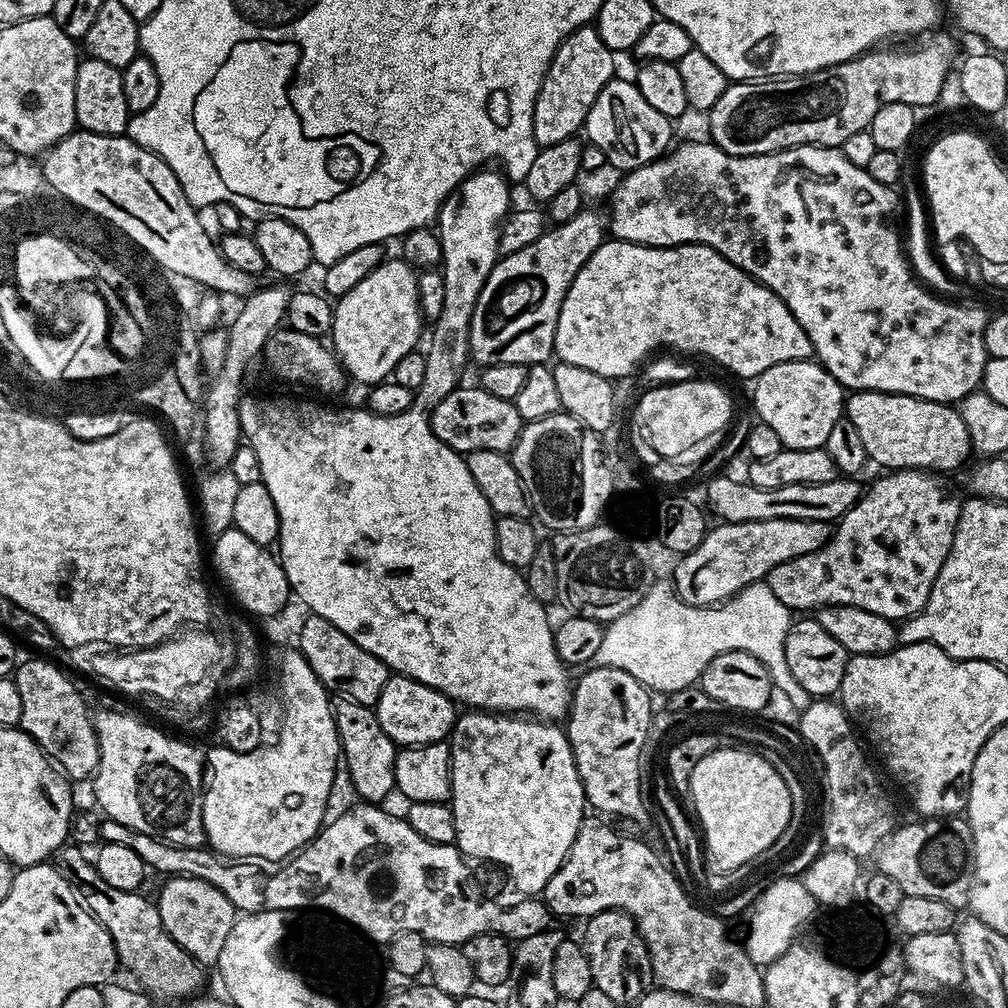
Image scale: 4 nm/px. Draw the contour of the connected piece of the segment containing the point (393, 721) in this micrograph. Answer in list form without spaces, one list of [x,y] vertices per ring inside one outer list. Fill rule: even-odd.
[[[399,674],[389,675],[374,707],[378,722],[382,722],[382,730],[390,734],[397,746],[438,744],[447,741],[452,735],[452,727],[456,724],[458,715],[457,705],[450,697],[414,678]]]

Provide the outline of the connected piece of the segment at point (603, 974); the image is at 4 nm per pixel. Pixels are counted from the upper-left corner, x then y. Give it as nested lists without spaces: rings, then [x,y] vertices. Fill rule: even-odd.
[[[611,908],[599,912],[596,916],[587,917],[585,924],[588,925],[584,928],[582,943],[590,958],[594,987],[604,991],[609,998],[614,998],[618,1006],[635,1005],[654,976],[652,960],[648,957],[648,947],[636,921],[630,914]]]

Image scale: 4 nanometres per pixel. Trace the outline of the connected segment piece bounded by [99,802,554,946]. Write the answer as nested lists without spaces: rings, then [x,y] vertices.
[[[367,802],[353,803],[342,818],[324,825],[315,838],[305,844],[277,872],[272,872],[261,882],[256,877],[255,863],[229,862],[219,852],[207,846],[199,848],[179,848],[176,844],[165,844],[157,836],[142,834],[133,828],[122,826],[122,822],[104,818],[100,823],[100,839],[106,844],[117,844],[134,850],[138,858],[149,869],[164,872],[168,876],[189,876],[202,882],[210,882],[226,898],[230,898],[237,913],[287,912],[295,913],[295,908],[321,908],[338,919],[350,922],[370,939],[387,944],[401,933],[421,933],[428,941],[437,944],[458,944],[475,941],[486,935],[501,935],[519,942],[531,935],[551,929],[554,916],[538,898],[522,898],[518,904],[504,908],[490,898],[482,898],[482,886],[475,874],[470,872],[463,853],[455,845],[432,843],[400,817],[385,811],[381,805]]]

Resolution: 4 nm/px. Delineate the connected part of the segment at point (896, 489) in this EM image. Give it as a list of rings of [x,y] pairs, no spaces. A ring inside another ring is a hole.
[[[892,470],[884,474],[876,484],[876,512],[853,511],[839,525],[841,528],[835,529],[829,544],[770,570],[766,583],[774,590],[774,598],[800,614],[807,613],[804,612],[807,608],[819,610],[834,604],[849,604],[882,614],[882,618],[893,622],[917,616],[930,598],[942,562],[950,554],[960,518],[961,501],[955,500],[940,480],[943,479],[939,475],[928,470]]]

